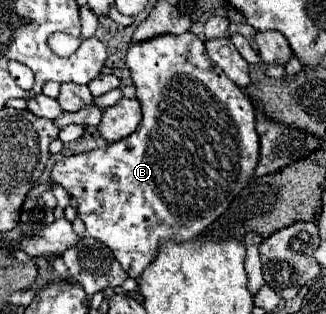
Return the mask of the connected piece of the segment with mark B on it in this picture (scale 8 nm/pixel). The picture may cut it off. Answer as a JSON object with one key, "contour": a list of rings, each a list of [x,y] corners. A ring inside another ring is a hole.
{"contour":[[[166,34],[132,42],[126,66],[132,72],[136,98],[144,112],[140,126],[124,140],[56,162],[52,182],[62,184],[78,202],[78,214],[86,224],[86,234],[102,240],[114,252],[126,274],[136,278],[154,260],[162,238],[176,242],[190,240],[230,206],[258,164],[258,134],[250,98],[210,60],[204,42],[196,34]]]}

